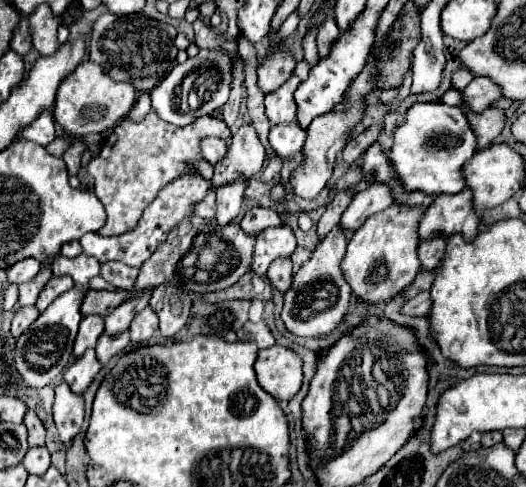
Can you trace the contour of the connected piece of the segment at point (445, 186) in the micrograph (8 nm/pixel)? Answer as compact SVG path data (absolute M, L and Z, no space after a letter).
M414 103L406 111L404 123L394 129L392 137L394 143L386 155L406 193L422 191L430 195L454 195L466 187L462 165L476 151L476 135L460 107L448 107L444 103Z

